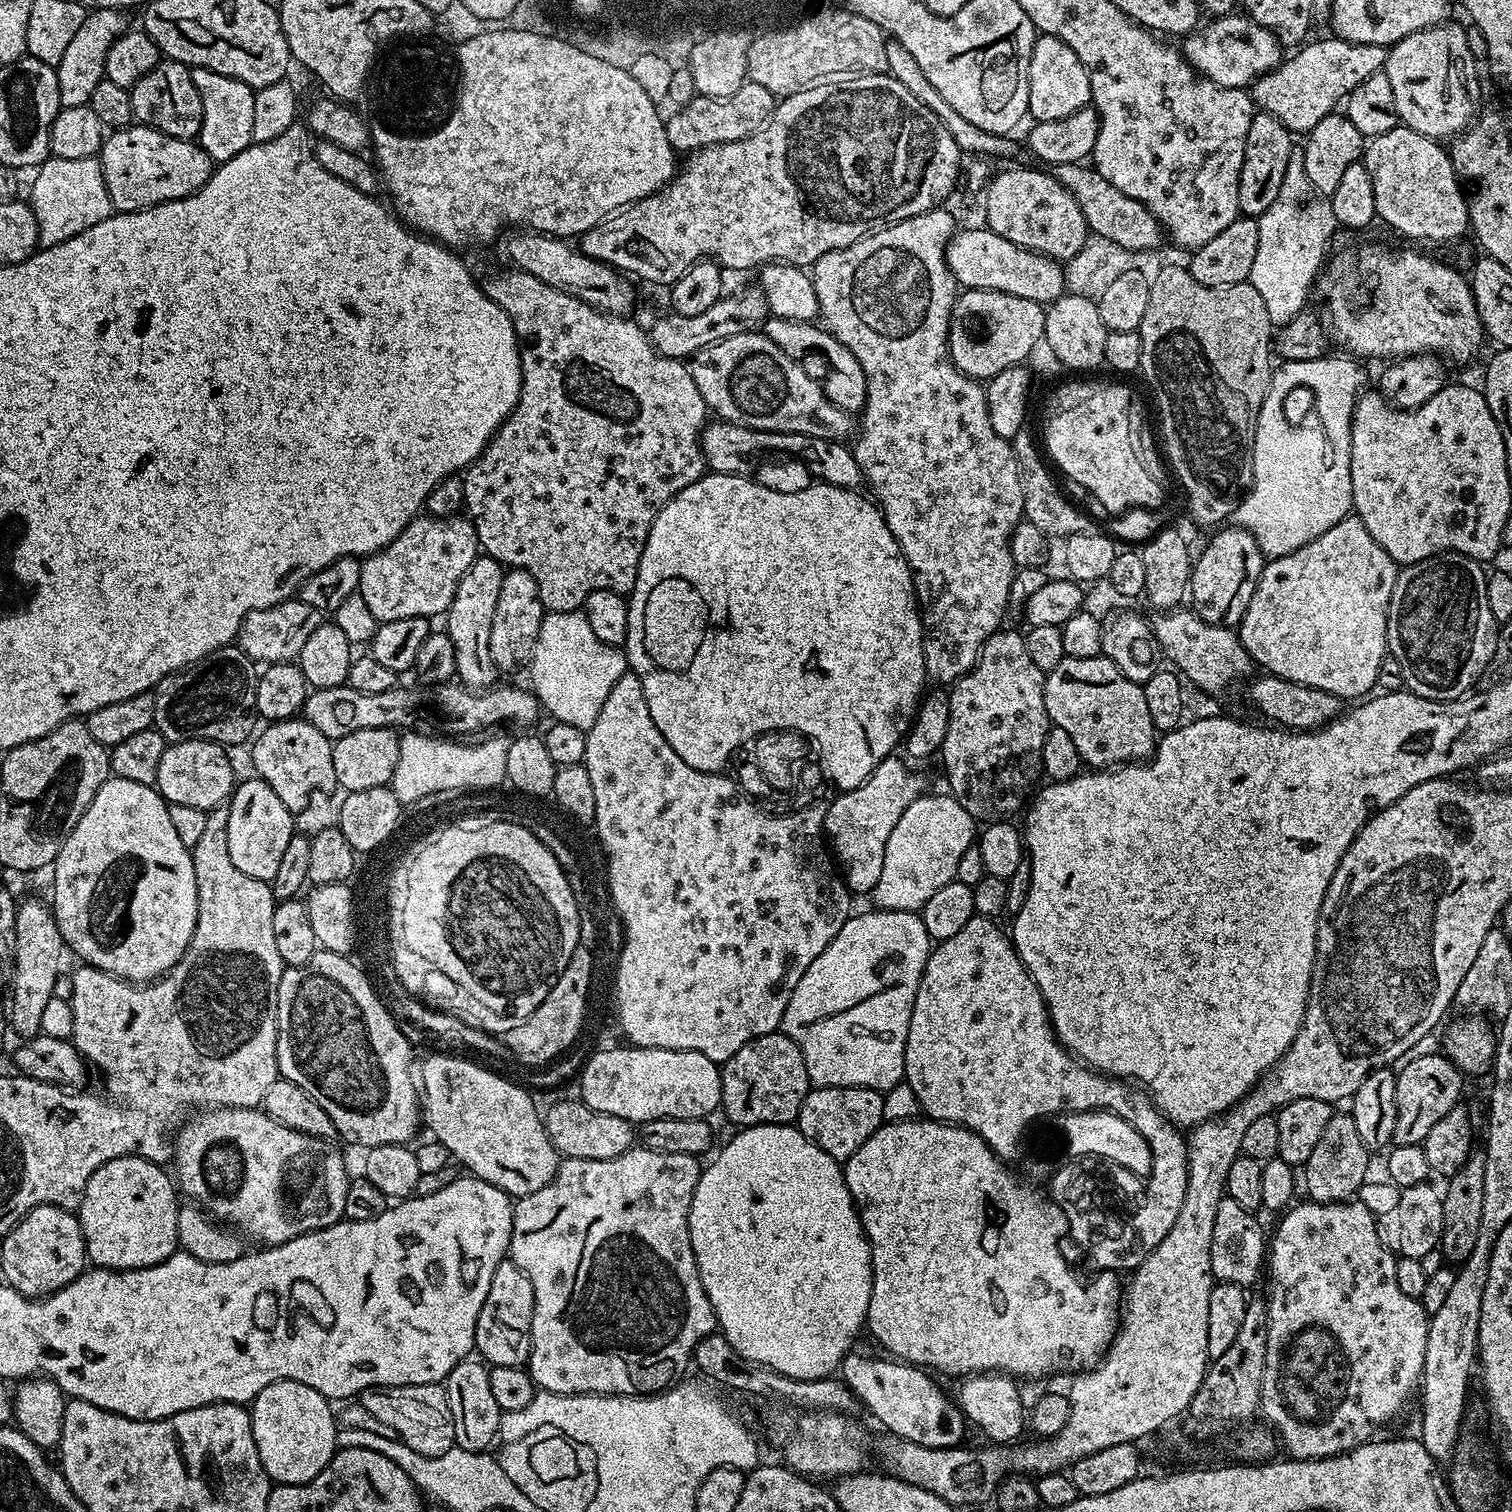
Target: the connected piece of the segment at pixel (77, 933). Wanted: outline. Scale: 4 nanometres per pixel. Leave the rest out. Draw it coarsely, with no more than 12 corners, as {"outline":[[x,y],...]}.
{"outline":[[112,776],[54,861],[65,945],[159,980],[198,918],[155,787]]}

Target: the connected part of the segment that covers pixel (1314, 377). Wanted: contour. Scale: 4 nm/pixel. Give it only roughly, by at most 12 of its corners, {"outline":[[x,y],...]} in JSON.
{"outline":[[1364,372],[1272,373],[1234,513],[1266,558],[1353,511]]}

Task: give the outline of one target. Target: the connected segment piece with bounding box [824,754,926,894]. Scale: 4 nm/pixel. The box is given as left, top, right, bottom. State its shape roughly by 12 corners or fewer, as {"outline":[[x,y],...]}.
{"outline":[[887,756],[841,791],[824,831],[844,883],[871,893],[890,833],[926,792]]}

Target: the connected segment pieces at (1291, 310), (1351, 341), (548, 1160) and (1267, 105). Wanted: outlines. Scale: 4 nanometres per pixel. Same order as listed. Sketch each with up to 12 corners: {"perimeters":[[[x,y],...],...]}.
{"perimeters":[[[1293,150],[1247,283],[1273,326],[1305,311],[1338,225]],[[1360,248],[1319,277],[1326,331],[1360,362],[1486,340],[1469,277]],[[430,1057],[423,1127],[519,1198],[562,1157],[541,1109],[480,1064]],[[1335,38],[1297,47],[1251,85],[1293,134],[1333,115],[1388,48]]]}

